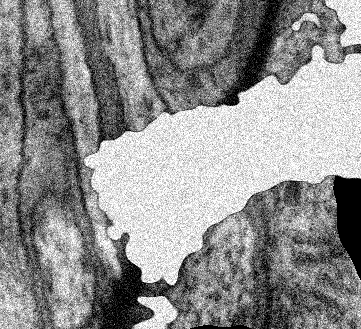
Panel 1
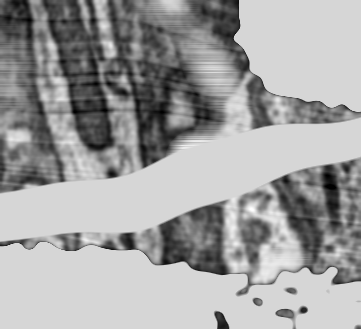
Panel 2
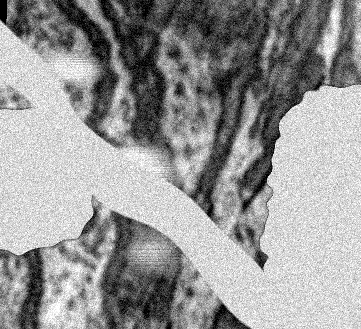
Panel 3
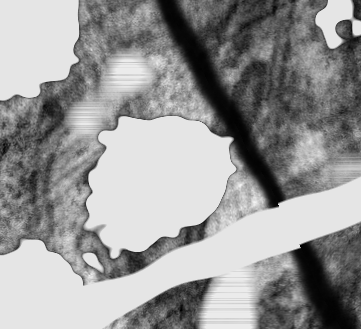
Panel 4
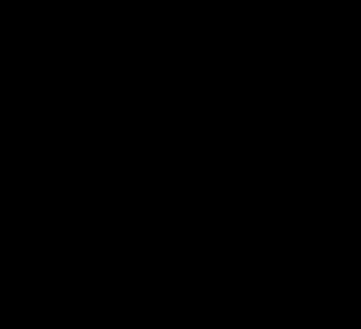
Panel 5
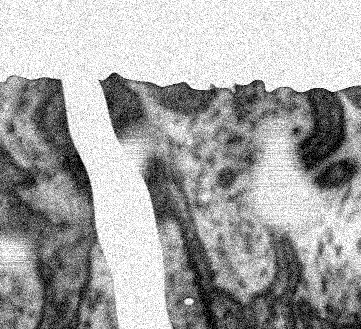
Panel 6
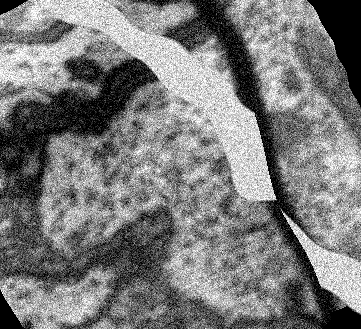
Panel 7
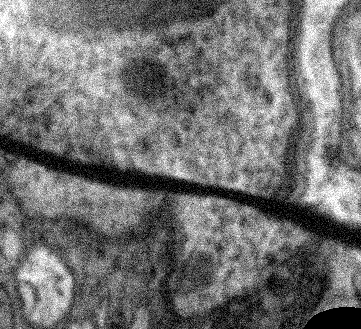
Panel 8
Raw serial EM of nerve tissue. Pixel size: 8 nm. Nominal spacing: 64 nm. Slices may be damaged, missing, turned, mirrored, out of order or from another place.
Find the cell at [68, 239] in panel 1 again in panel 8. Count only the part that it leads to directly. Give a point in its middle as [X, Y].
[53, 280]

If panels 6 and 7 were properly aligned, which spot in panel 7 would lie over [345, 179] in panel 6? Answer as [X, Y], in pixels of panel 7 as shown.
[81, 75]

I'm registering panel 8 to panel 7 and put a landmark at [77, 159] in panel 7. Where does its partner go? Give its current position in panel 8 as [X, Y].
[252, 234]

